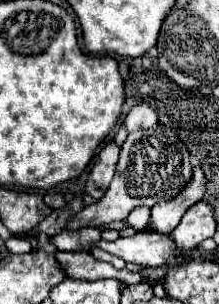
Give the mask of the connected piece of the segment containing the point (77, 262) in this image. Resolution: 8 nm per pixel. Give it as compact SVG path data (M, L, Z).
M56 252L54 258L64 266L66 274L70 278L84 278L84 280L96 280L96 278L116 278L124 284L136 284L140 282L138 272L128 272L126 268L116 270L108 262L96 260L90 252Z

